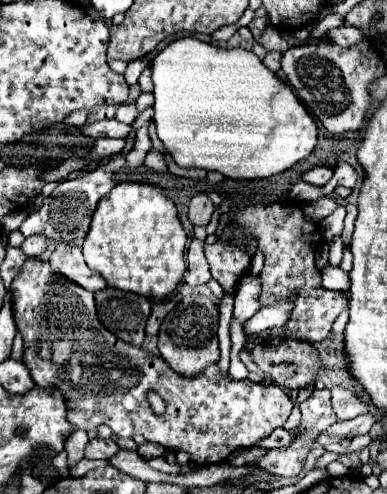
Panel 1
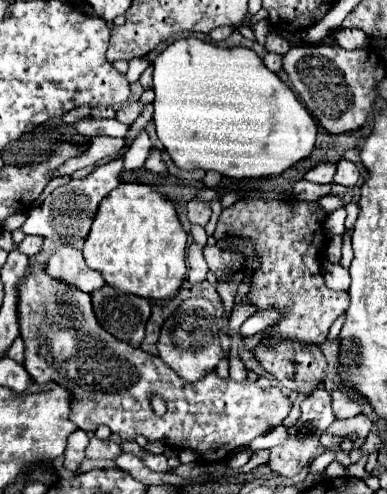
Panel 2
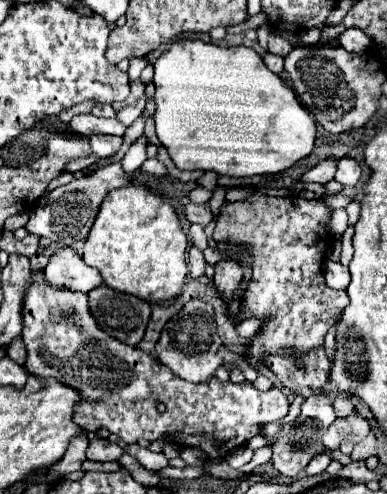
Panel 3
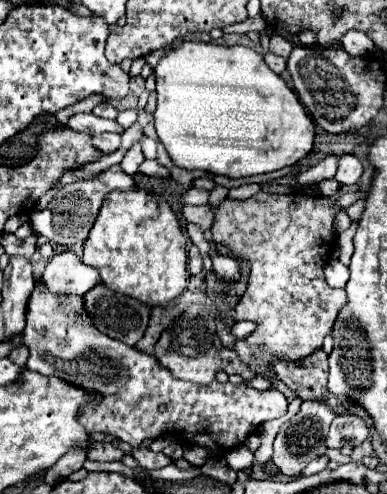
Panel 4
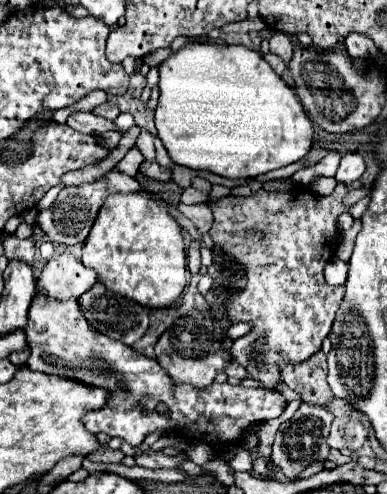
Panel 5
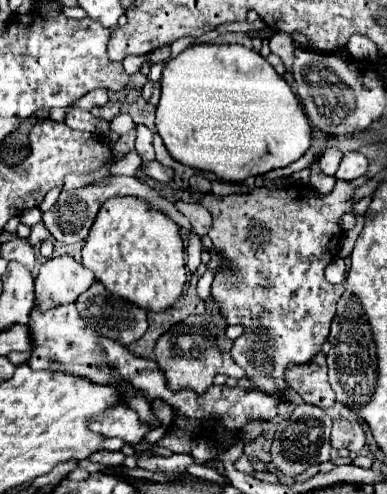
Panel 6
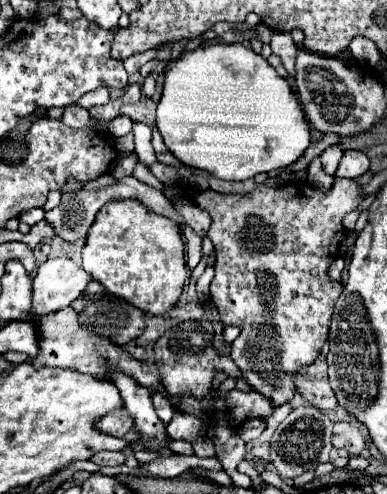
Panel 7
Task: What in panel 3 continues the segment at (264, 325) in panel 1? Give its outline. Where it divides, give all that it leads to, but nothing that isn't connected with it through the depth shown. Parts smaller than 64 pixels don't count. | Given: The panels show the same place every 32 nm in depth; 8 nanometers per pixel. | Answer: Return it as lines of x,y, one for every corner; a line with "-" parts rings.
242,320
238,326
236,326
236,334
240,336
240,338
252,338
252,334
256,334
256,330
258,330
258,320

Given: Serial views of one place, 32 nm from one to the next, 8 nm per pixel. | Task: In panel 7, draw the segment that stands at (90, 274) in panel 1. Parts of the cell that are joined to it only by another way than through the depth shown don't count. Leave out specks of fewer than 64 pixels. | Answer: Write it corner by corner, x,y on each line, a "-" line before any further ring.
50,258
32,282
30,316
46,316
70,306
86,288
90,274
70,258

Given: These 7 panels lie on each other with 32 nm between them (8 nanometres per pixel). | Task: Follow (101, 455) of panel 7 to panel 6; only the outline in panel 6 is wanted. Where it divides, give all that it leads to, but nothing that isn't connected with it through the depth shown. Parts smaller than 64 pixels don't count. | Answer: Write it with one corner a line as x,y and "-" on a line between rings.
102,450
102,452
96,452
90,456
92,462
104,464
104,466
122,466
124,458
126,458
124,452
108,452
108,450

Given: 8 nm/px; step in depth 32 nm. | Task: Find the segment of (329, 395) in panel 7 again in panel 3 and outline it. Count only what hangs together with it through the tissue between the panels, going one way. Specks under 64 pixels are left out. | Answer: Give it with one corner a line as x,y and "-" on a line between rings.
314,348
304,356
288,356
288,354
264,354
264,364
276,374
276,378
296,392
302,398
316,396
324,392
324,384
328,382
330,362
326,358
324,348

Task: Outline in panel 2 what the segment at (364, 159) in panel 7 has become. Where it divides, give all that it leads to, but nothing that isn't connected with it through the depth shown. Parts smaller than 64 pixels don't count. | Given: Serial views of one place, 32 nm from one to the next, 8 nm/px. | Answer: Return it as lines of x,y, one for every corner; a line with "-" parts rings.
340,160
336,166
338,166
338,170
336,170
336,174
334,174
334,182
342,184
342,186
354,186
354,184
358,182
360,170
358,170
358,166
356,166
354,162
350,162
350,160

